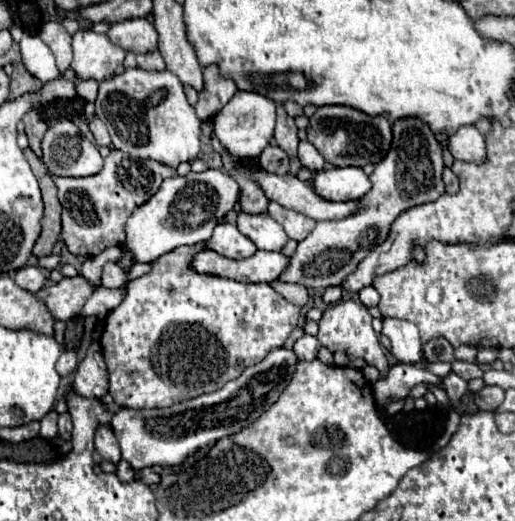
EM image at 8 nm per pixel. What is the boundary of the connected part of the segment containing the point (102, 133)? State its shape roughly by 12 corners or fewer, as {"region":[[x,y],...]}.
{"region":[[96,117],[88,121],[98,147],[112,147],[106,125]]}

